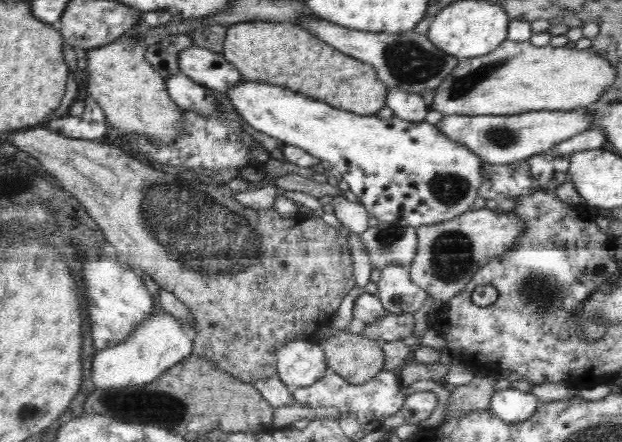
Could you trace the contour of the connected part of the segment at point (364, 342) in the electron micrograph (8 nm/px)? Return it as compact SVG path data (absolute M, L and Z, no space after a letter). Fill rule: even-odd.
M340 332L322 343L327 367L354 385L374 379L384 367L379 343L354 333Z

